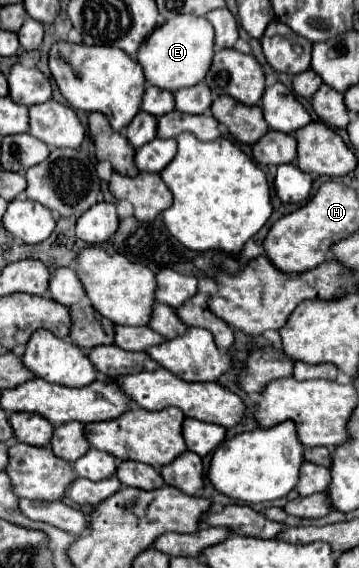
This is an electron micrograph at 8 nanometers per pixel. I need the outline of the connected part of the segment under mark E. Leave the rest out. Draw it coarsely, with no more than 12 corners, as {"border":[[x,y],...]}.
{"border":[[172,17],[140,45],[146,81],[202,83],[214,55],[204,17]]}

